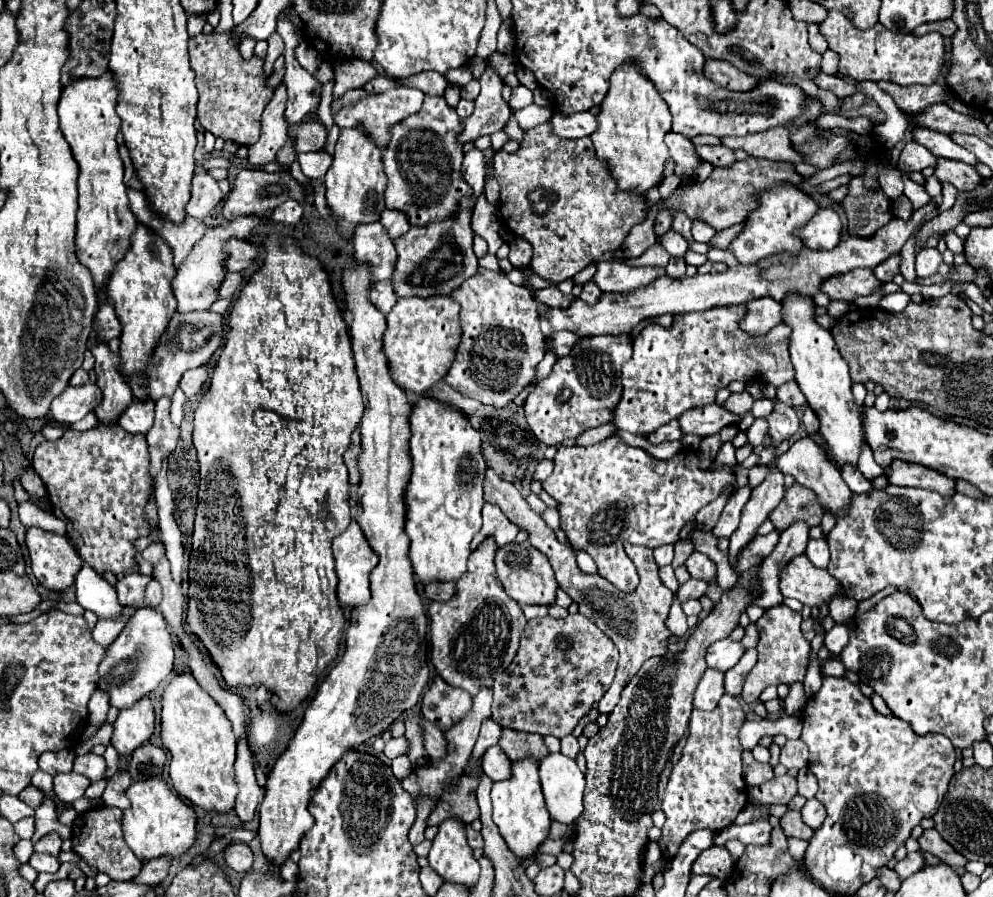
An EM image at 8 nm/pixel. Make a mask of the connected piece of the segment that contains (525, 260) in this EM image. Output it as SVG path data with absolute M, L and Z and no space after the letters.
M515 236L513 245L510 245L509 261L513 266L529 266L529 258L531 258L531 244L521 238L521 236Z

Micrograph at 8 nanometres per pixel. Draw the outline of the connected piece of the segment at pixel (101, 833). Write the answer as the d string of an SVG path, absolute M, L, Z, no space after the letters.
M99 806L79 814L77 820L73 822L71 842L73 842L73 852L83 862L93 866L97 872L107 874L111 880L133 880L143 868L143 860L137 858L133 850L129 850L123 838L123 812L119 808Z

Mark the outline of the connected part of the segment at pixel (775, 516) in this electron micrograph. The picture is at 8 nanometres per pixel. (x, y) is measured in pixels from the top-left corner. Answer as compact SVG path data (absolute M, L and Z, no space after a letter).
M793 484L785 492L781 506L777 506L777 510L773 510L769 514L769 518L779 532L789 528L793 522L805 522L809 528L813 528L813 526L821 524L823 508L813 490L809 490L801 484Z

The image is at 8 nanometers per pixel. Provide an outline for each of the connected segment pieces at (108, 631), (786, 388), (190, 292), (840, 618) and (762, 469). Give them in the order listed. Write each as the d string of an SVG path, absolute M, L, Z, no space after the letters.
M123 608L123 616L121 618L117 618L117 620L99 620L97 626L91 632L93 640L97 640L97 644L107 648L117 638L117 634L121 632L121 626L125 626L129 616L133 616L133 610L125 610Z
M791 380L791 382L787 382L787 384L783 384L783 386L777 388L777 400L783 402L783 404L787 404L787 406L791 406L791 408L799 408L799 406L803 406L807 402L805 396L803 396L803 392L795 384L795 380Z
M237 218L237 220L227 222L223 226L215 226L215 228L209 230L209 234L205 234L205 238L189 254L189 258L185 260L185 264L177 270L177 278L173 280L173 292L175 292L175 298L179 302L179 306L177 306L179 312L209 310L211 308L211 304L215 302L217 284L221 284L221 280L227 274L227 270L225 270L227 252L223 250L223 240L225 238L231 238L231 236L241 238L241 240L247 240L251 236L251 230L259 222L261 222L261 218Z
M839 594L837 598L833 598L833 602L829 604L829 616L835 620L835 622L845 622L847 618L853 618L857 610L857 600L855 598L849 598L845 594Z
M761 464L761 466L753 466L751 470L749 470L749 484L751 484L751 488L755 488L769 472L771 472L773 468L769 466L769 464Z

